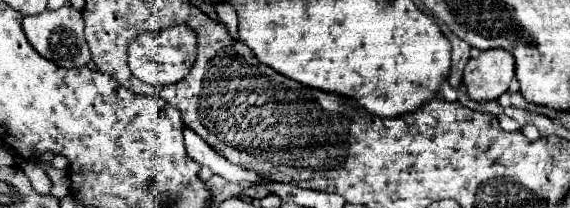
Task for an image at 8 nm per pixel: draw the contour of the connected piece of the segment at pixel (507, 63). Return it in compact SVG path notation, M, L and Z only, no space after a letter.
M502 49L480 51L478 57L472 57L464 67L464 83L470 99L474 101L492 101L508 91L508 85L514 77L514 57Z

